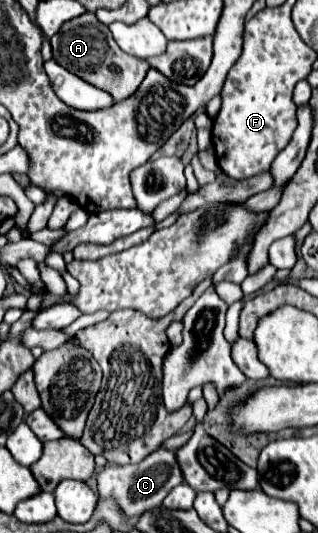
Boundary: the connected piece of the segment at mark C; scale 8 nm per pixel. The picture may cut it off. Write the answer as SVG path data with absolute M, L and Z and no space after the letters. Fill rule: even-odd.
M158 448L138 464L106 466L102 470L102 474L98 476L98 492L100 492L100 498L106 498L106 496L116 498L116 502L120 504L124 514L134 516L134 514L142 514L146 510L158 508L162 504L162 500L168 496L168 492L174 486L182 484L182 480L184 478L182 478L182 470L180 470L180 464L176 458L176 450Z

